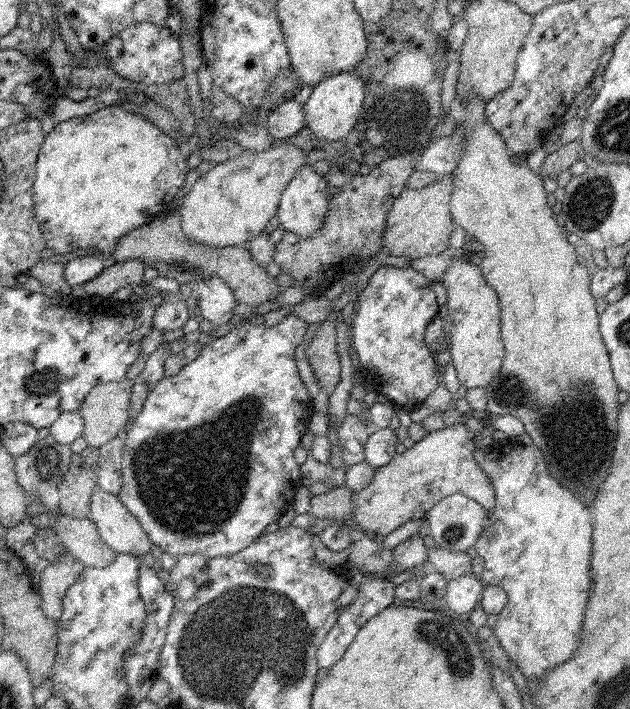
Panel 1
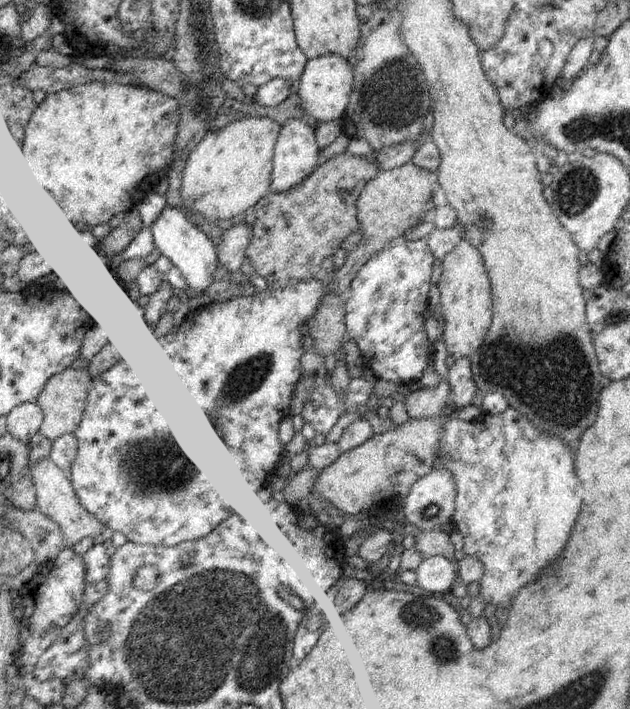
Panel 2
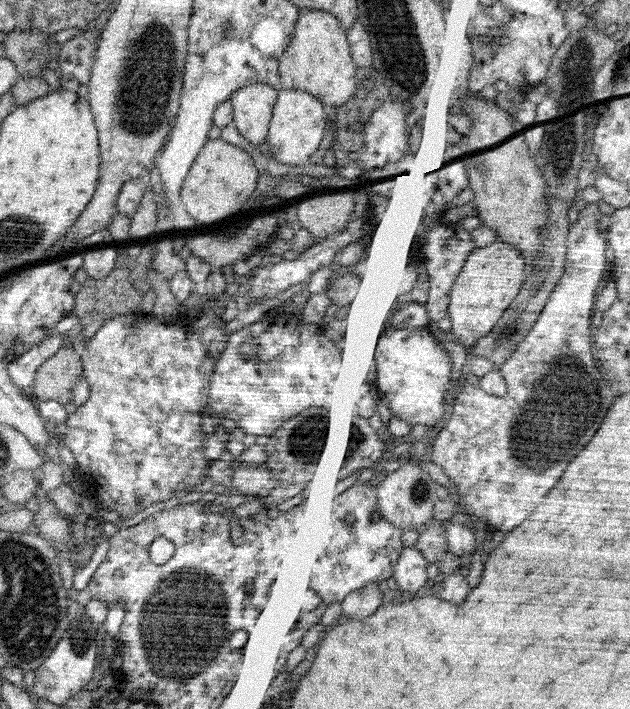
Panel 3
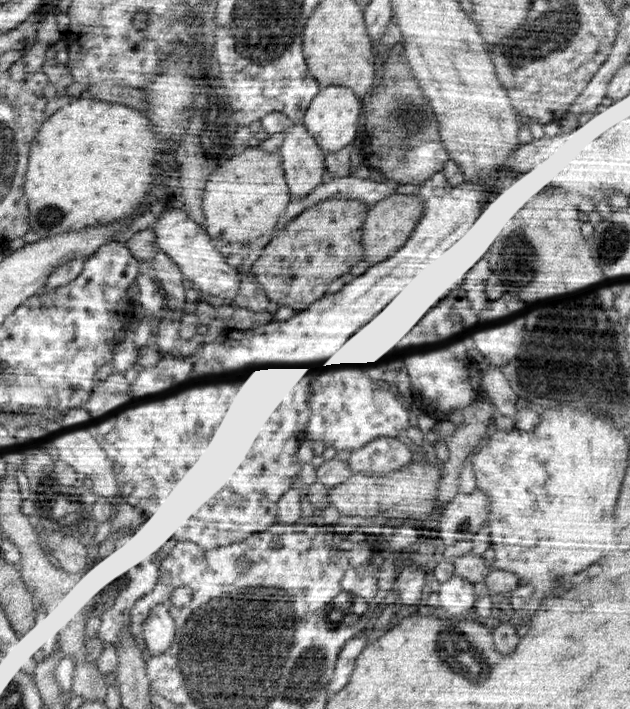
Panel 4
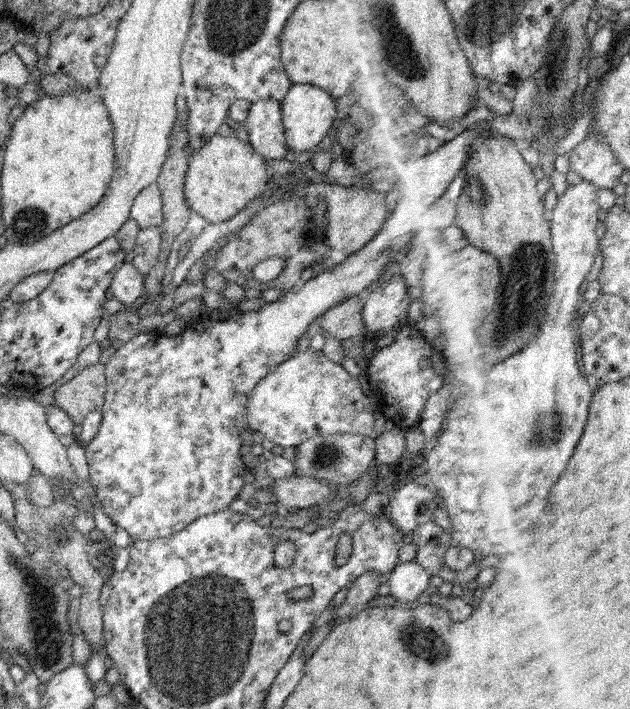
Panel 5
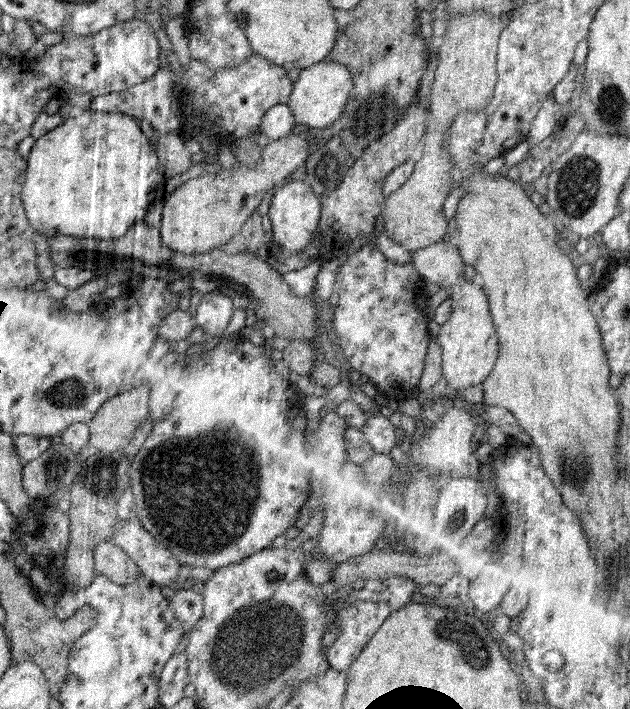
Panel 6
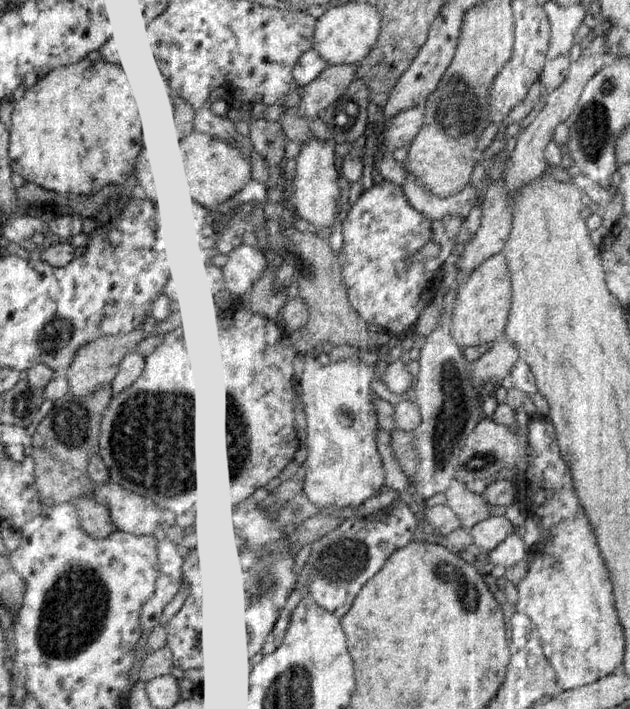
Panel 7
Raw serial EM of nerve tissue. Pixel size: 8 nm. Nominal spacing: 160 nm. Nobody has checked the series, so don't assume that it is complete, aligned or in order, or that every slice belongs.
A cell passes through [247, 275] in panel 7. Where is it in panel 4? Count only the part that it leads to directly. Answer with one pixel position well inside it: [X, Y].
[179, 237]

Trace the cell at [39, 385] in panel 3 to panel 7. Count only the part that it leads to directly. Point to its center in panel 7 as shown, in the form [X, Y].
[96, 366]

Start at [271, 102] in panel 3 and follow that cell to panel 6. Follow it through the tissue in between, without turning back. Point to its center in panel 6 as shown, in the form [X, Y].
[294, 211]

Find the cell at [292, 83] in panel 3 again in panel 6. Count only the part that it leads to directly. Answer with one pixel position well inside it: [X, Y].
[287, 18]

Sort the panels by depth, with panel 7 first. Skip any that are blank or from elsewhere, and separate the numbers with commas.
7, 6, 1, 2, 4, 5, 3

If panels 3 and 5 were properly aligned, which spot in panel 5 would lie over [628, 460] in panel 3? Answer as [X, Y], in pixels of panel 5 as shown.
[620, 456]

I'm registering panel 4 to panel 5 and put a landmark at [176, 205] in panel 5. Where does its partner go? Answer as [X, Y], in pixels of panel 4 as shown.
[202, 217]

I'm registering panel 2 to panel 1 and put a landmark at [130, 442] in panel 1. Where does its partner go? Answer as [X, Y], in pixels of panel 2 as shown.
[86, 435]

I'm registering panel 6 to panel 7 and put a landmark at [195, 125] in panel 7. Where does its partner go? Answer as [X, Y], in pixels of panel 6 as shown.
[181, 177]

